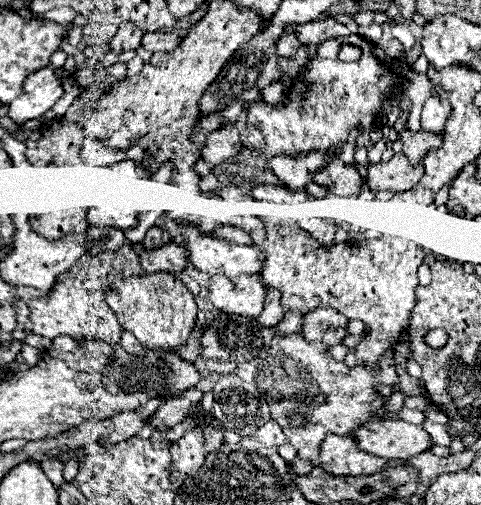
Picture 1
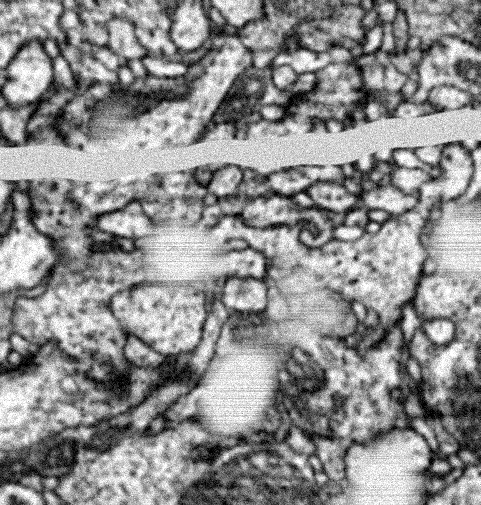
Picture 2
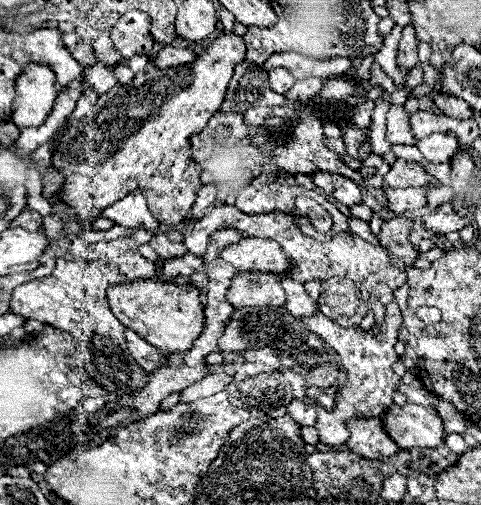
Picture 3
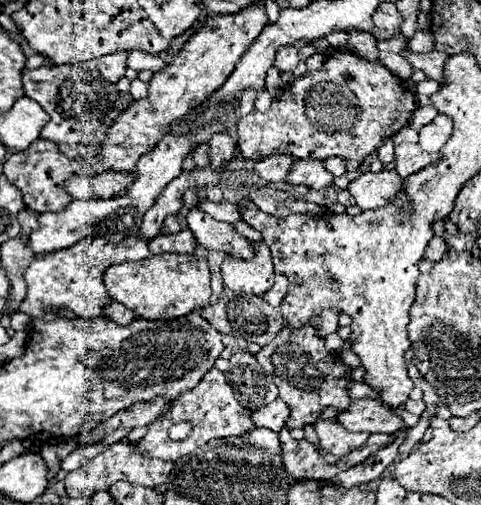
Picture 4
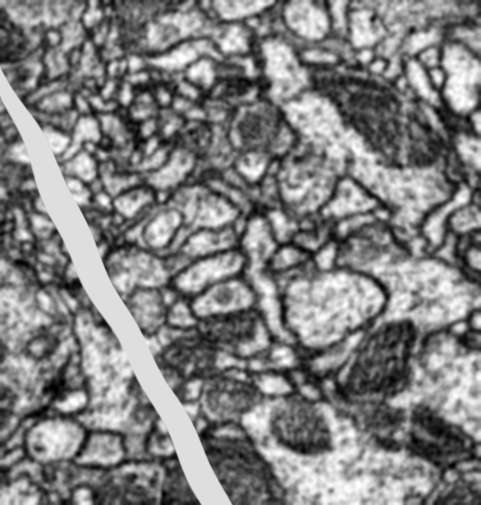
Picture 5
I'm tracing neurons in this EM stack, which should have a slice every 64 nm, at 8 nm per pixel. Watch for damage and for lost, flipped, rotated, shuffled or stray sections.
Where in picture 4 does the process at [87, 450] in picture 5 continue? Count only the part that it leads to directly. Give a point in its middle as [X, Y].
[338, 441]

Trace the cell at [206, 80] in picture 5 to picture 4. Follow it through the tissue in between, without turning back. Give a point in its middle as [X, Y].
[286, 59]

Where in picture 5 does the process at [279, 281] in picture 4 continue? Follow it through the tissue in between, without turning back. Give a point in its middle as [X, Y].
[179, 316]

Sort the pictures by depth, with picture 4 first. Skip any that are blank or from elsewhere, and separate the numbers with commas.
4, 1, 2, 3, 5

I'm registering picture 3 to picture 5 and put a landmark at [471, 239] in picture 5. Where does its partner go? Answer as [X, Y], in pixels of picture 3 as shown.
[28, 241]

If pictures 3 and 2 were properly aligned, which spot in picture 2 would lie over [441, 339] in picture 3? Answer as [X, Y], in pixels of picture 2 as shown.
[449, 360]

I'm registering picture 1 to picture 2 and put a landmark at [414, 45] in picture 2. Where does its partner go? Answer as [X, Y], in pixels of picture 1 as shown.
[421, 25]

